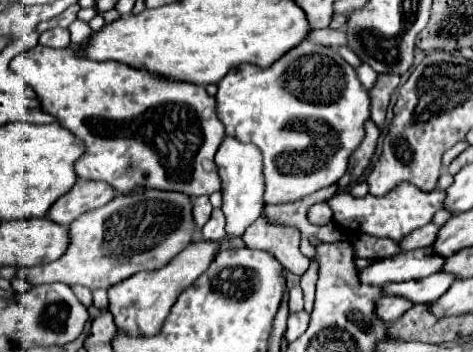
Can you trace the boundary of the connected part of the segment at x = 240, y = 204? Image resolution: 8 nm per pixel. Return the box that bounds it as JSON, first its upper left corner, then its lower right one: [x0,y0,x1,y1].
[215,137,263,239]

